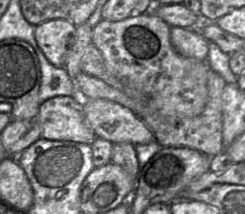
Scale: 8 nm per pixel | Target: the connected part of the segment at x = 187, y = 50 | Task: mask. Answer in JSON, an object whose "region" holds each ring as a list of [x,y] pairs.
{"region":[[[171,27],[171,44],[181,56],[200,61],[207,61],[209,42],[196,28]]]}

